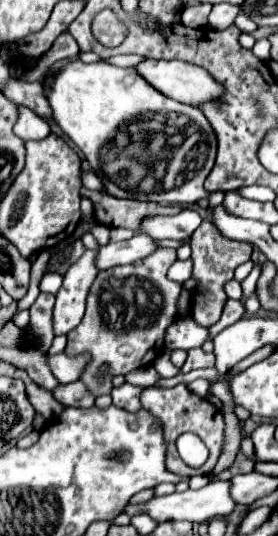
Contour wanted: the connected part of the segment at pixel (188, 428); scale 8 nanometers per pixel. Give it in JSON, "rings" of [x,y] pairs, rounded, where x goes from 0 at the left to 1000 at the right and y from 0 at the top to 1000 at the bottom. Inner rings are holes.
{"rings":[[[640,716],[640,720],[619,720],[619,724],[583,724],[583,720],[540,720],[540,724],[518,724],[511,735],[504,735],[504,750],[511,757],[547,769],[583,791],[590,791],[590,817],[604,825],[604,847],[597,847],[597,873],[626,884],[647,884],[647,888],[712,888],[712,884],[755,884],[784,851],[791,851],[791,836],[806,828],[806,780],[791,772],[791,765],[777,757],[763,757],[748,746],[734,743],[712,743],[705,735],[691,735],[669,716]],[[662,806],[698,806],[705,813],[727,813],[734,817],[734,828],[741,836],[755,840],[755,851],[748,858],[734,862],[734,869],[719,873],[683,873],[669,862],[655,862],[640,840],[633,840],[633,817]]]}

